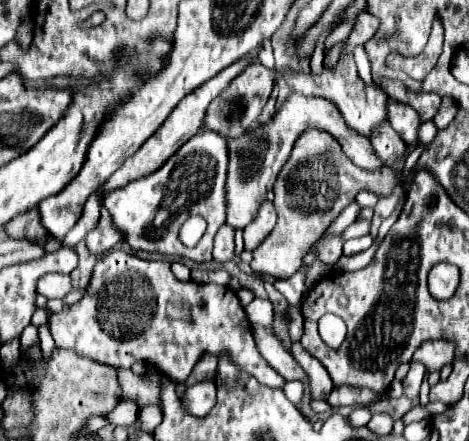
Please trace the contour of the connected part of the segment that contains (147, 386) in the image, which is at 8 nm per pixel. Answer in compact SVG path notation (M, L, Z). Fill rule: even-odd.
M115 369L119 373L119 387L123 389L123 397L119 397L119 401L135 401L137 407L159 405L159 375L147 375L147 379L143 379L131 369Z

